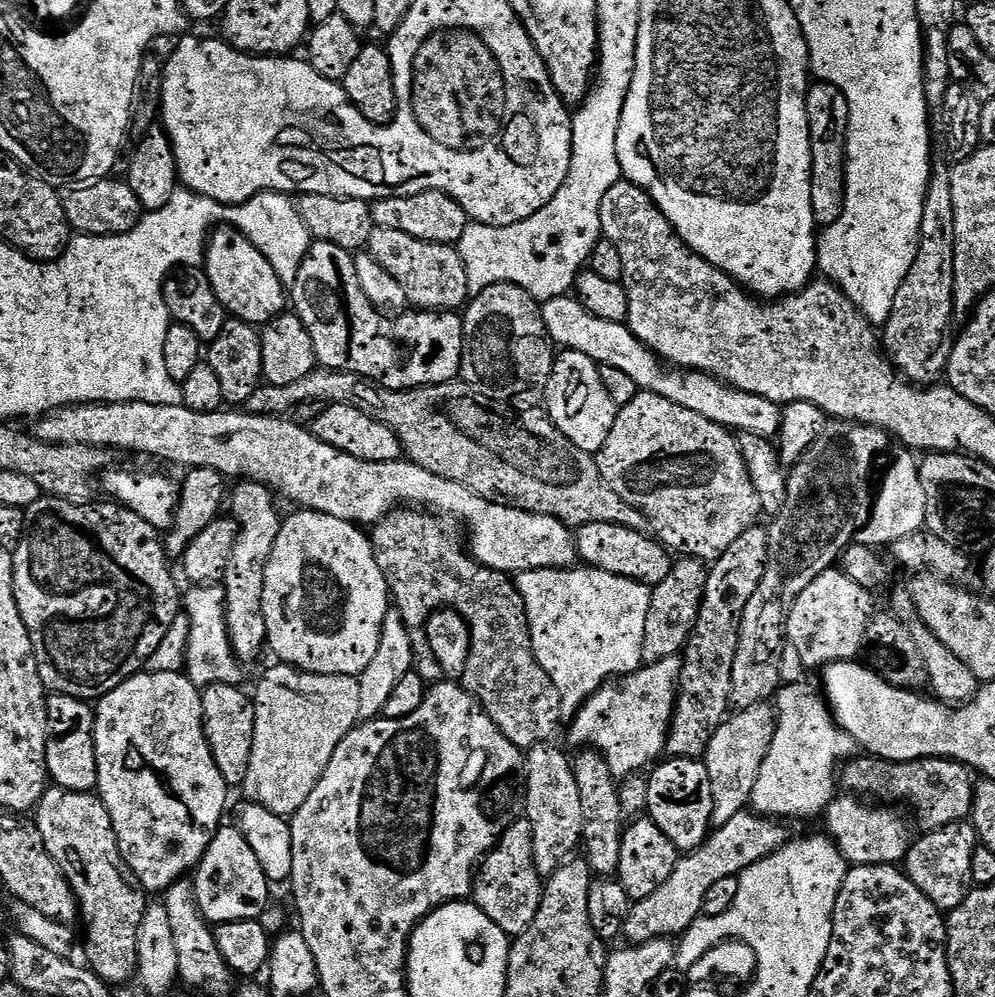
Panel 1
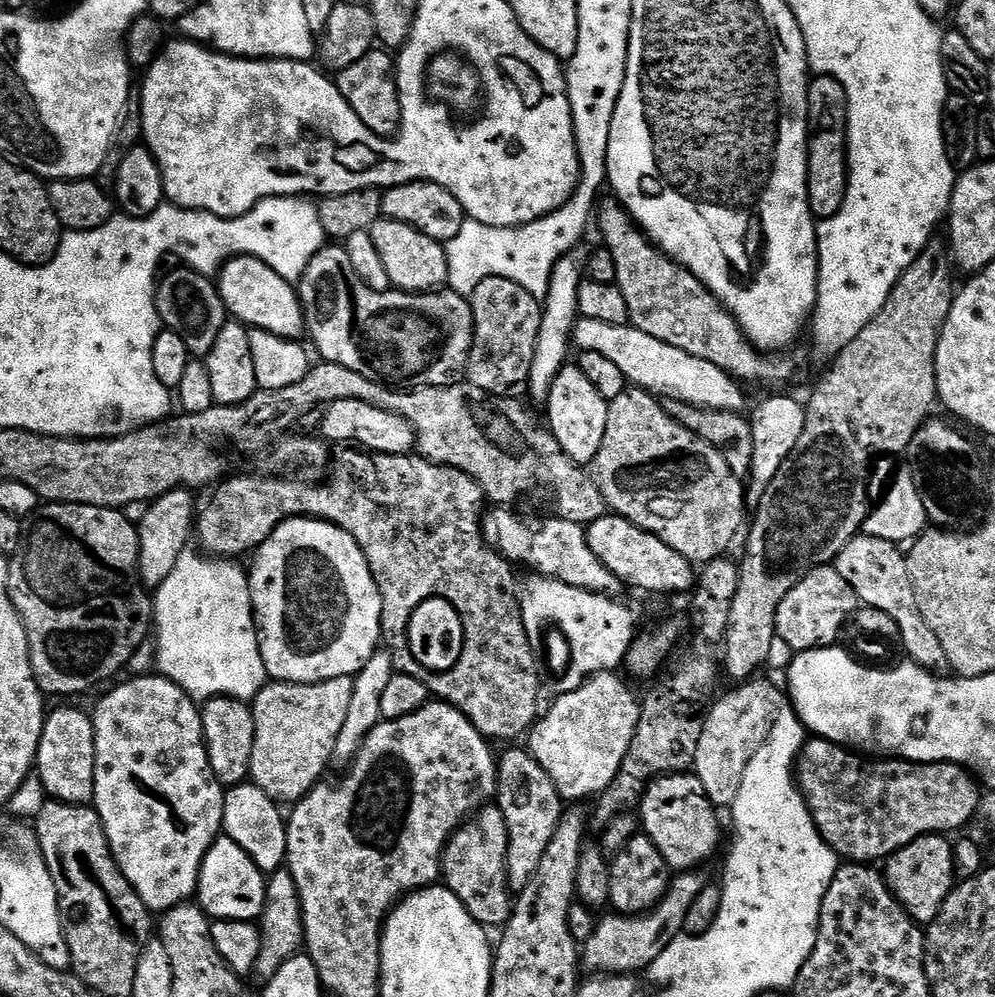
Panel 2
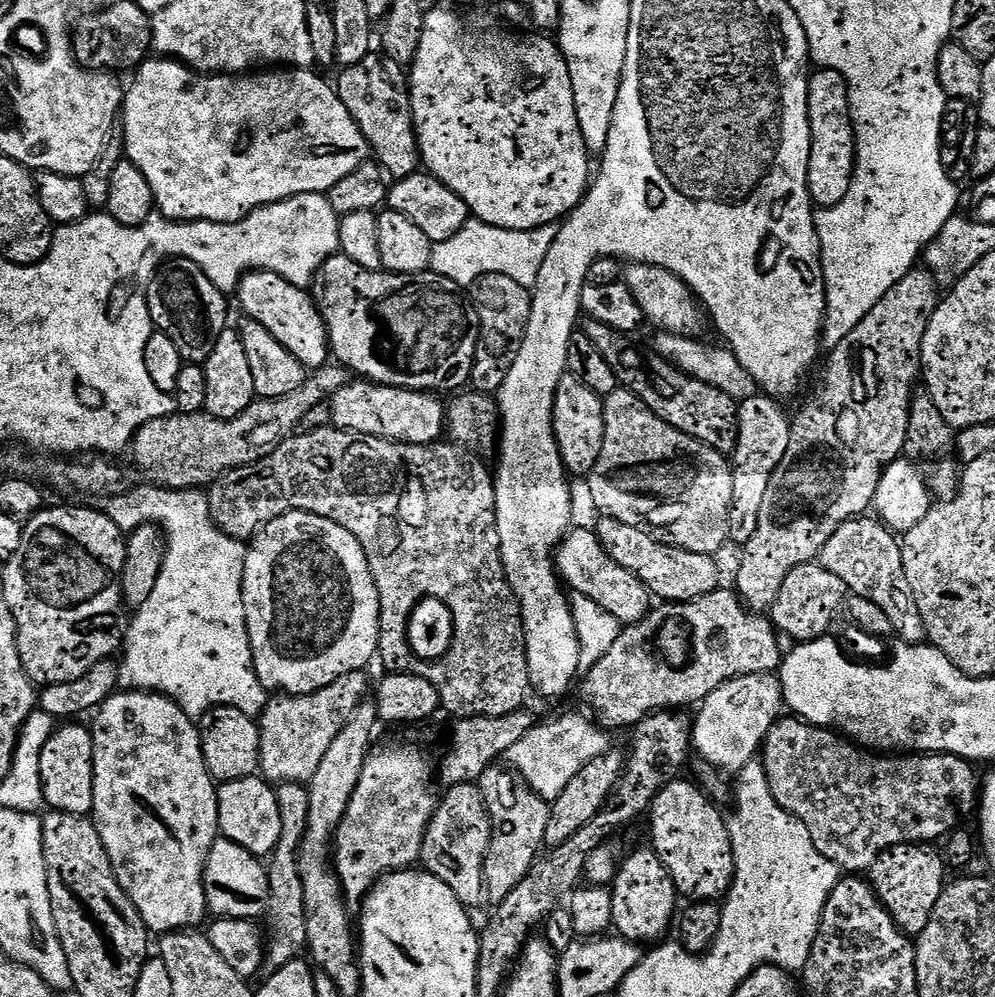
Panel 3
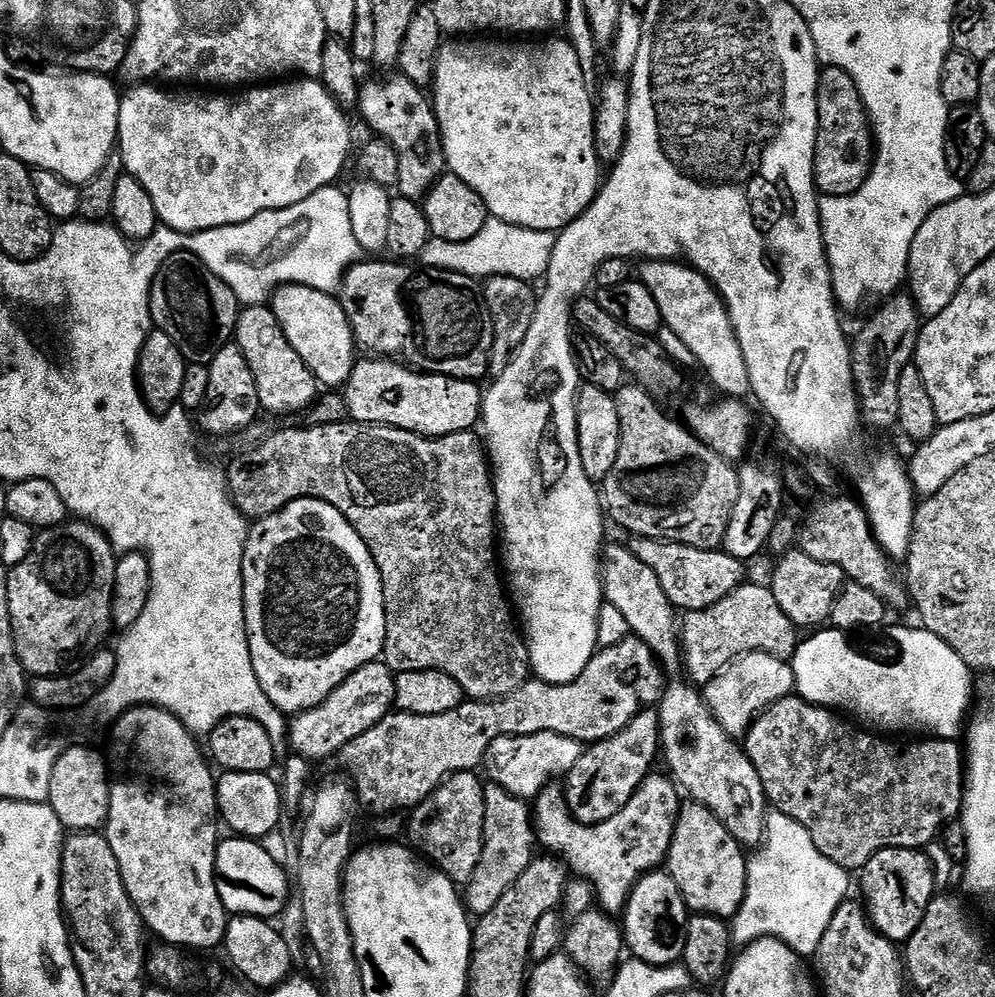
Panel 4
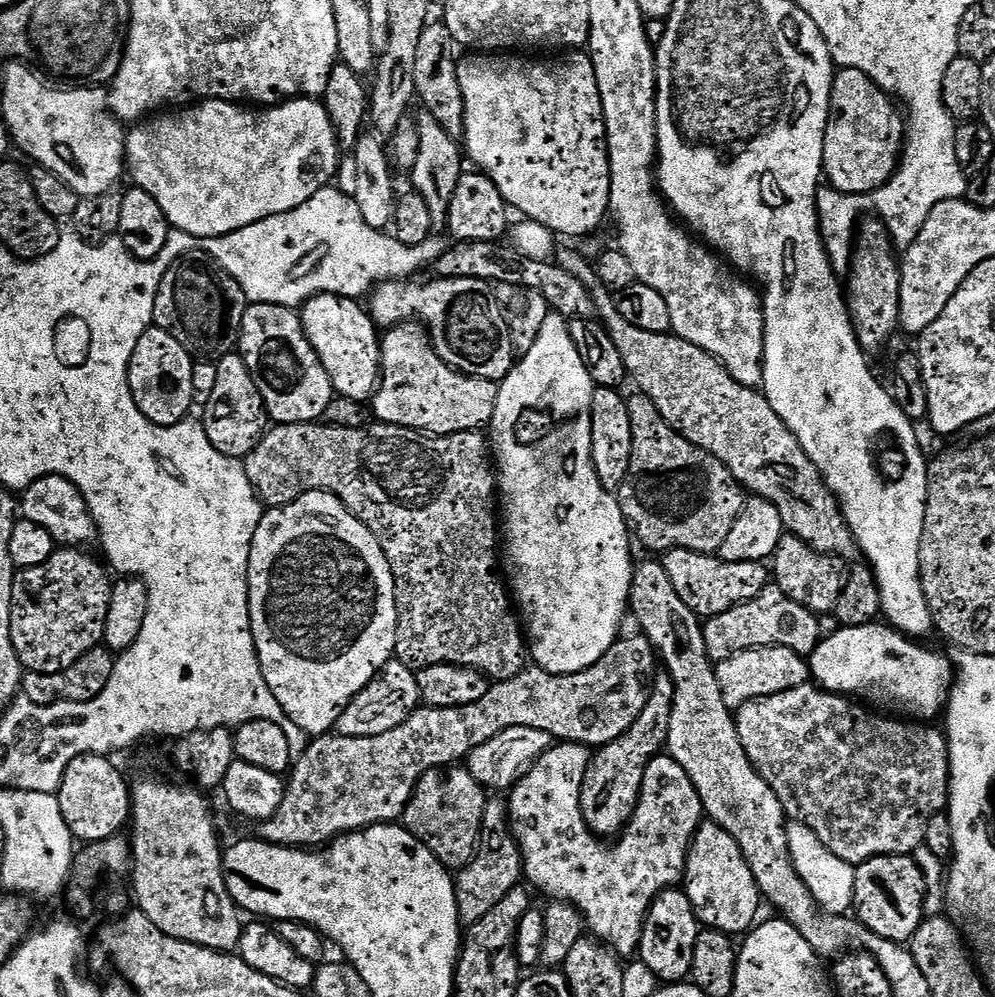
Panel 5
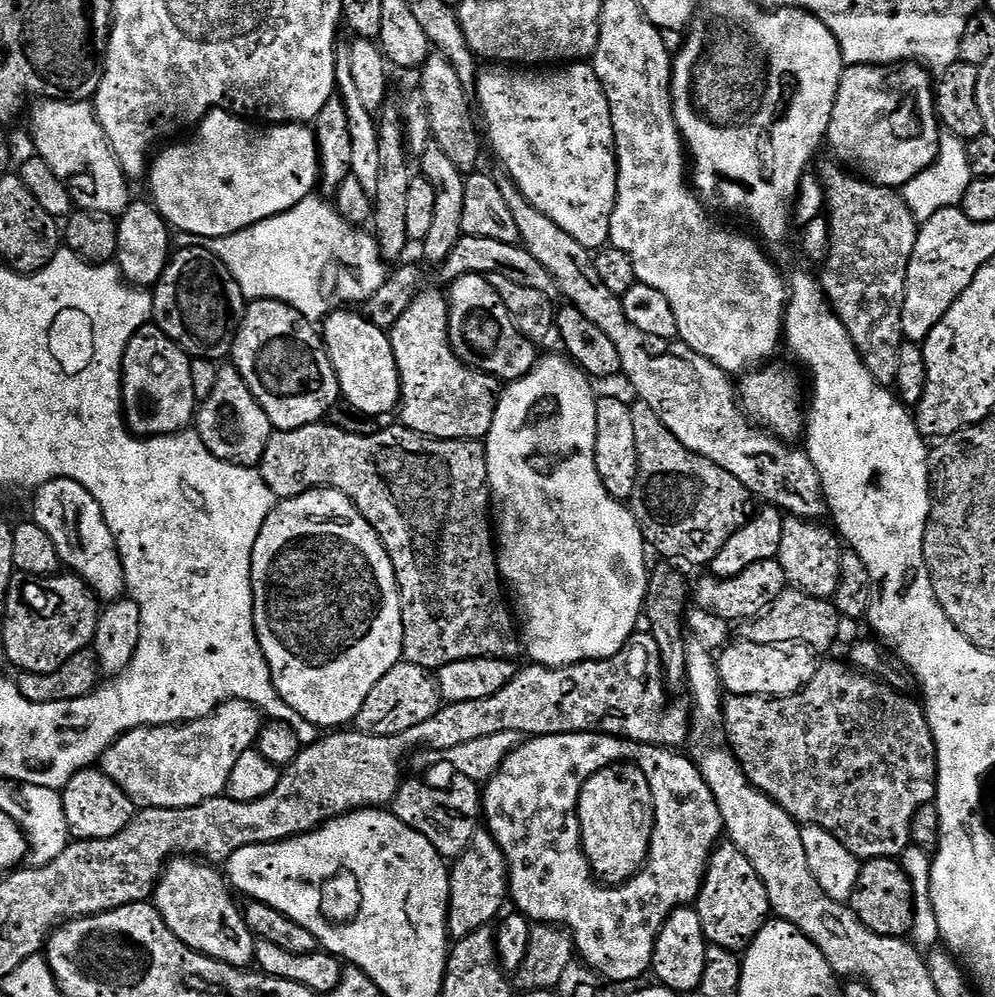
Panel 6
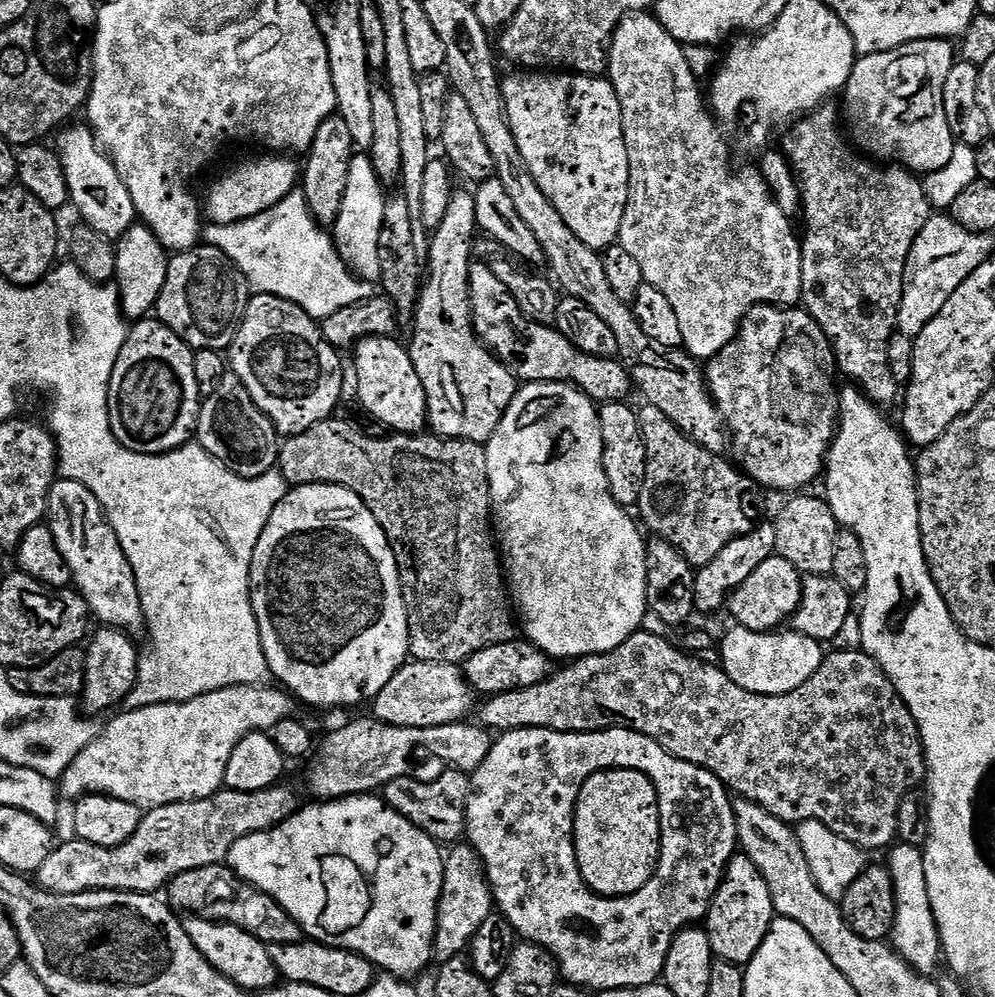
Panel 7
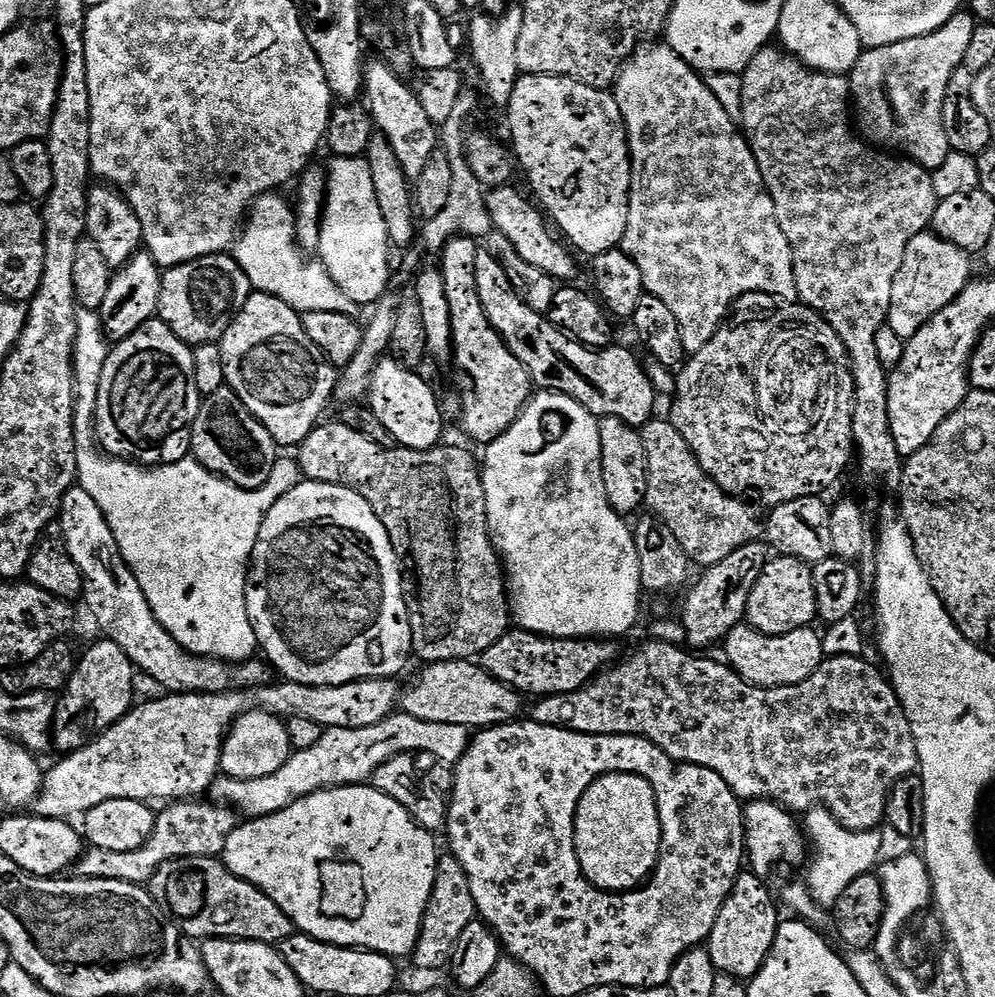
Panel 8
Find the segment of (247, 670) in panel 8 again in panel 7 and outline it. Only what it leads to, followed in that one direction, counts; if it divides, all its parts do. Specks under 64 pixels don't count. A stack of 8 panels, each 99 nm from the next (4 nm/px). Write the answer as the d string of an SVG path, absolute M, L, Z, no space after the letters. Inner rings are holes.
M57 479L48 491L46 523L54 534L54 542L58 542L58 550L62 550L62 558L66 558L66 566L70 566L75 591L79 592L80 597L86 602L89 613L95 619L97 616L103 627L127 632L133 638L139 637L139 632L141 635L146 628L144 612L140 608L142 598L138 594L138 586L130 562L122 550L122 542L118 542L118 534L110 526L98 498L94 498L94 494L90 494L90 490L86 490L86 486L82 486L82 482Z

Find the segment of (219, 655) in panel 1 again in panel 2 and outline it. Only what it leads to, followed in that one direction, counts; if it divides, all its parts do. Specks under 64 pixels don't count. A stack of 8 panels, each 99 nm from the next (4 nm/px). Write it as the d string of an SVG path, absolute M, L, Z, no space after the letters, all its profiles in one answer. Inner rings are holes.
M185 554L181 556L178 566L174 566L170 578L166 578L166 582L158 589L154 606L154 628L157 633L160 631L160 653L156 656L157 662L160 663L159 675L166 677L167 680L173 680L182 691L187 692L189 696L200 702L210 700L214 696L232 696L235 700L251 702L264 689L264 685L269 683L270 677L260 653L260 633L256 627L256 617L252 610L252 591L248 585L249 573L246 571L245 565L243 568L235 559L213 558L208 554L199 555Z

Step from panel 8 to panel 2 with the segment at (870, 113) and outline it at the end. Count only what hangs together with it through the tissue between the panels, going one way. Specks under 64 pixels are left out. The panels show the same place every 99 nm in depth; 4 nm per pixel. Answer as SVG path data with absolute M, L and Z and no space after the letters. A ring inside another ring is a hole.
M817 75L808 89L808 118L811 136L808 146L808 196L812 199L813 217L829 220L838 214L848 193L848 92L833 76Z

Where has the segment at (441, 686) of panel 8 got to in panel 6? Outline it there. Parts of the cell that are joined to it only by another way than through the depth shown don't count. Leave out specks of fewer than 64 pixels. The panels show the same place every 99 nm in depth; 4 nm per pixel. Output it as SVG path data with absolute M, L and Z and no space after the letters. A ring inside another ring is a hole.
M395 664L376 683L374 690L370 690L362 710L356 715L355 727L370 736L398 736L429 720L440 711L442 697L437 681L428 680L428 676L429 673L416 664Z

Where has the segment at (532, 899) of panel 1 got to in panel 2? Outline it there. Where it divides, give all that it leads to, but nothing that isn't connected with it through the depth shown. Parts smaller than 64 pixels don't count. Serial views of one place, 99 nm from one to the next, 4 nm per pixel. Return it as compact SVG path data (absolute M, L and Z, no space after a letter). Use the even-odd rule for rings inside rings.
M485 807L479 815L469 819L449 841L442 864L447 887L452 889L452 893L463 902L468 912L480 924L485 926L507 925L514 911L514 896L511 896L513 893L510 891L508 882L508 819L504 817L499 807Z

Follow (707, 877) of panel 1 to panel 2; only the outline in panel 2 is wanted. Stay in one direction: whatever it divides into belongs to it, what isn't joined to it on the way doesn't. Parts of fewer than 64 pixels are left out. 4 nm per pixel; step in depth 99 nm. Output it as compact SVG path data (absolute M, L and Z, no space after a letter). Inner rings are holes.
M684 870L679 873L680 876L671 881L668 893L661 898L660 903L650 912L641 912L639 914L611 914L600 926L593 930L588 936L588 941L582 944L582 964L585 969L588 968L592 974L638 974L643 970L652 967L652 964L674 942L674 938L685 935L688 926L688 915L691 907L698 902L698 896L702 894L706 883L705 877L700 877L701 873L696 870Z

